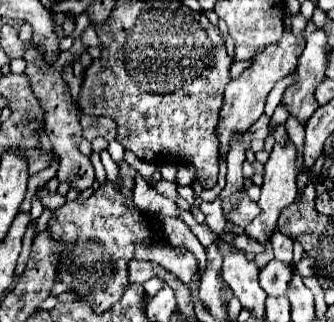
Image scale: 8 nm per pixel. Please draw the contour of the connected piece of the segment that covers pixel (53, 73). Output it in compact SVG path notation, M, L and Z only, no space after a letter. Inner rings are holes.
M75 39L73 47L67 53L61 53L59 59L55 61L55 65L47 65L45 59L41 57L41 53L35 49L29 49L27 57L23 57L27 63L25 73L33 85L33 93L45 109L45 131L51 139L55 155L61 159L57 179L59 181L71 181L71 189L79 189L79 191L83 191L95 183L95 173L93 173L93 165L91 165L89 157L79 151L79 143L83 139L81 137L81 125L79 125L79 107L71 99L67 83L61 79L61 69L63 69L63 65L73 63L73 59L79 59L79 55L83 51L85 51L85 45L81 43L81 39Z

